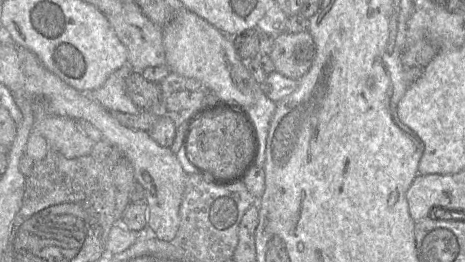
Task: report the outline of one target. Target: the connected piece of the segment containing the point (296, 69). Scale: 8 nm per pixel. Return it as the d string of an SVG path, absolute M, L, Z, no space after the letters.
M283 32L274 38L269 54L275 71L285 77L299 80L310 69L316 55L316 45L310 33Z

